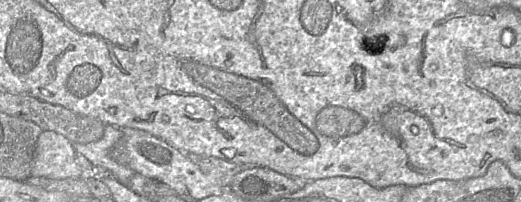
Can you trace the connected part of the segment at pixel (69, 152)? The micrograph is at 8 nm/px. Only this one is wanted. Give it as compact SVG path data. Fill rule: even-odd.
M45 130L35 146L31 176L52 179L81 178L86 173L76 162L76 150L65 136Z

